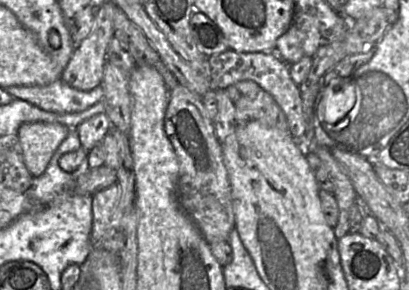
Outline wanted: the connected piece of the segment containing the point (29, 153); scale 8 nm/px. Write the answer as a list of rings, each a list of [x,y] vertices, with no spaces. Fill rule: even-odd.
[[[32,122],[19,127],[17,136],[22,147],[23,160],[33,177],[44,172],[69,130],[60,123]]]

